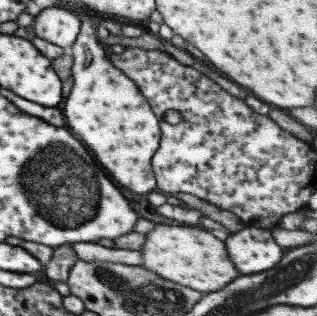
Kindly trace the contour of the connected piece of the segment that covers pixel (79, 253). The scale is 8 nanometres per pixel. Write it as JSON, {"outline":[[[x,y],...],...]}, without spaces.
{"outline":[[[76,242],[72,243],[77,260],[84,262],[115,262],[116,264],[127,264],[128,266],[140,265],[140,252],[138,250],[122,250],[107,248],[98,243]]]}

